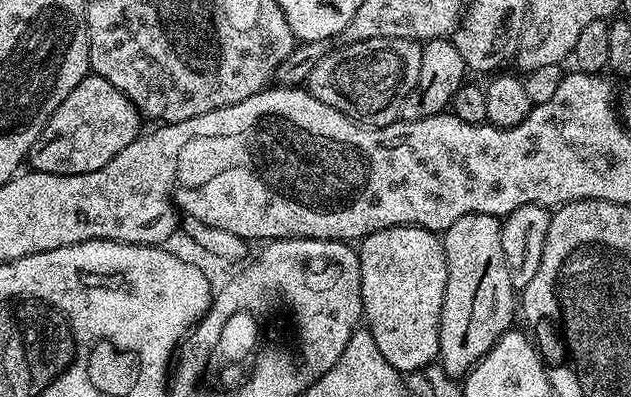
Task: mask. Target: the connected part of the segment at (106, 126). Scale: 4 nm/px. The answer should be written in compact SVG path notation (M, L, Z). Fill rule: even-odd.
M95 73L87 77L61 100L57 112L51 114L38 142L31 146L29 166L50 174L84 174L105 168L117 152L121 152L141 133L139 109L109 80ZM31 162L31 163L30 163Z

